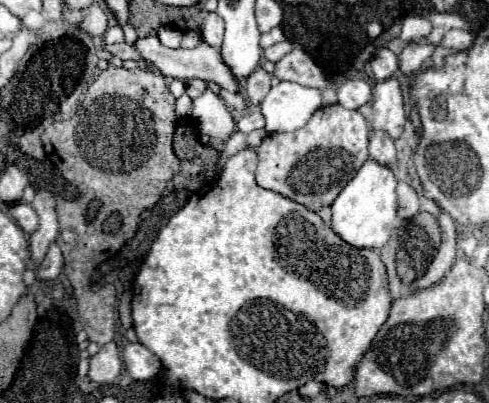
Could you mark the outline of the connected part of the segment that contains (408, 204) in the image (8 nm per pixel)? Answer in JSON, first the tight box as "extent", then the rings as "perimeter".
{"extent":[397,182,419,218],"perimeter":[[[399,182],[397,196],[399,196],[397,214],[401,218],[413,218],[419,212],[419,196],[417,196],[415,188],[409,182]]]}

